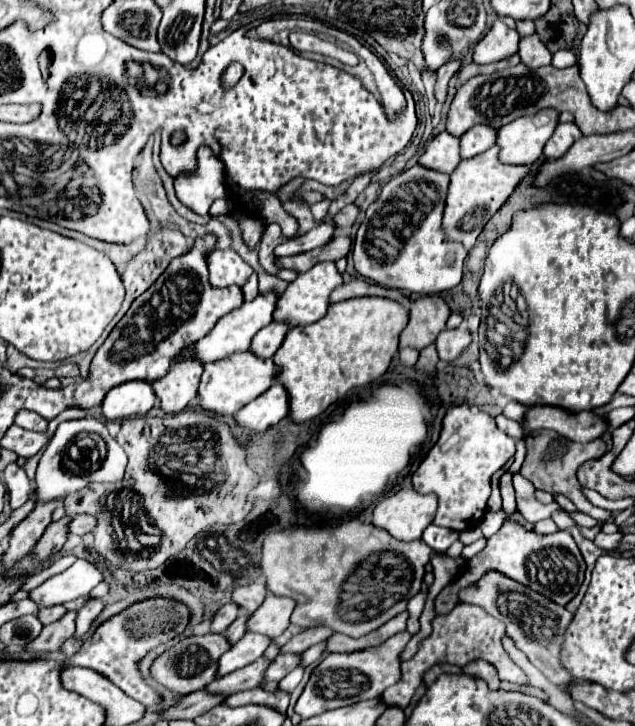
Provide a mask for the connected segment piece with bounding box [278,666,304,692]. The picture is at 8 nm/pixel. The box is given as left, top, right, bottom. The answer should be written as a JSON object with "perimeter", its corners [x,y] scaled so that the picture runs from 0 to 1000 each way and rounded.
{"perimeter":[[[469,917],[469,920],[460,923],[450,934],[441,937],[441,945],[438,945],[438,948],[450,950],[450,953],[460,953],[460,950],[466,948],[466,942],[476,937],[476,928],[479,928],[479,917]]]}

